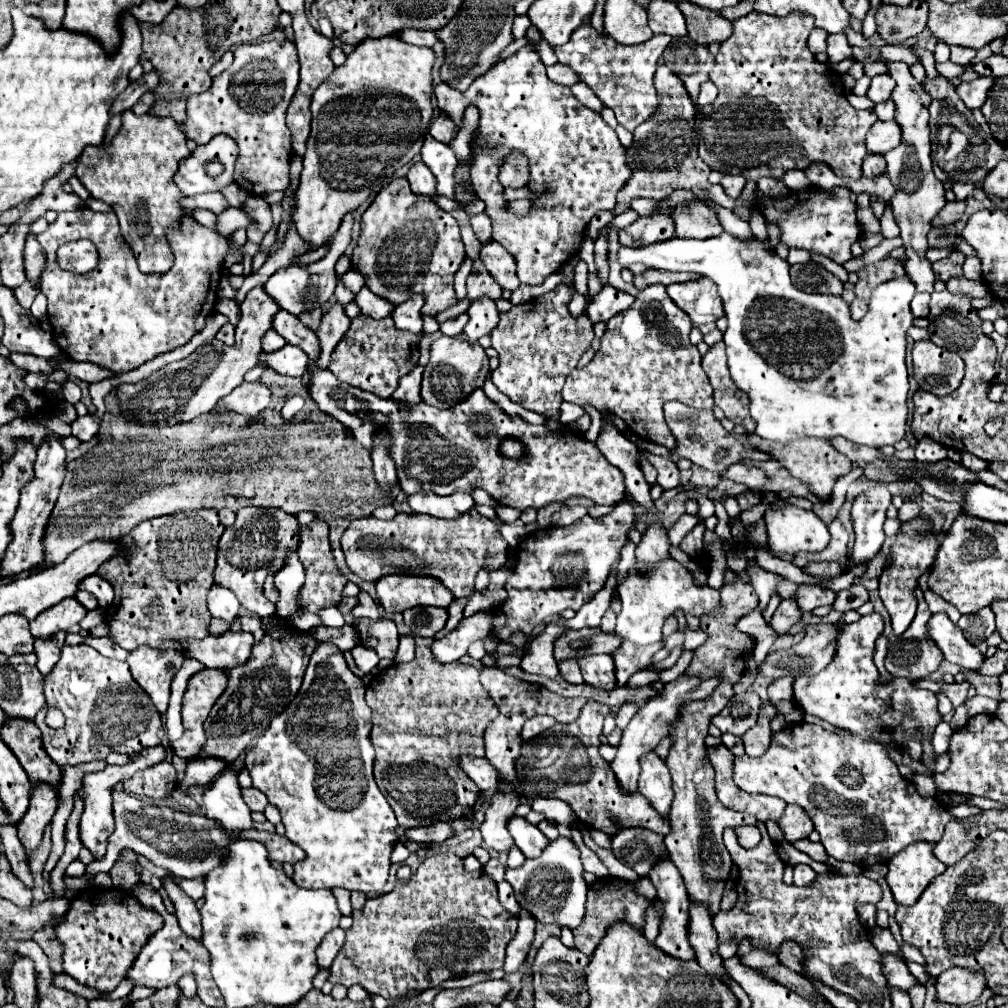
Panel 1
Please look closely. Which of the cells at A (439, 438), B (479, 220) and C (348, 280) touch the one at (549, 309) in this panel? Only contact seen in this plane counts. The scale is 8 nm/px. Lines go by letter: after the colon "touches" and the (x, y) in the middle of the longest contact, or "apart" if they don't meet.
A: touches (552, 429)
B: apart
C: apart

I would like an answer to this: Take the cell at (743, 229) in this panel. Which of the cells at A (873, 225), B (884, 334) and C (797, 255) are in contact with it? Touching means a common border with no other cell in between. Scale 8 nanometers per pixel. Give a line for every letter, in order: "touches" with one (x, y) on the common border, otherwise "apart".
A: apart
B: touches (737, 237)
C: apart

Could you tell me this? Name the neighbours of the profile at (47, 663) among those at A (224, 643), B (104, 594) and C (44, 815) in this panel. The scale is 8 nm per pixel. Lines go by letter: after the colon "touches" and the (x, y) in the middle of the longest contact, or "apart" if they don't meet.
A: apart
B: apart
C: apart

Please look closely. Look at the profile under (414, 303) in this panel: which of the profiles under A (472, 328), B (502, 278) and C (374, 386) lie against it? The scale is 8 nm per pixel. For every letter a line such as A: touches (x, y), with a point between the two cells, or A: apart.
A: apart
B: apart
C: touches (402, 329)

